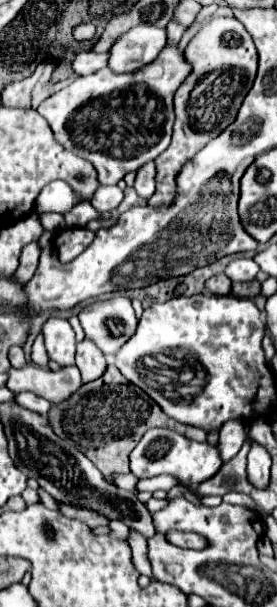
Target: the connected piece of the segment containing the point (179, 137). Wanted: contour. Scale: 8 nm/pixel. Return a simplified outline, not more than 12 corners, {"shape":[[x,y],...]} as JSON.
{"shape":[[233,18],[209,20],[185,50],[169,148],[149,206],[169,206],[175,176],[233,122],[257,50]]}

